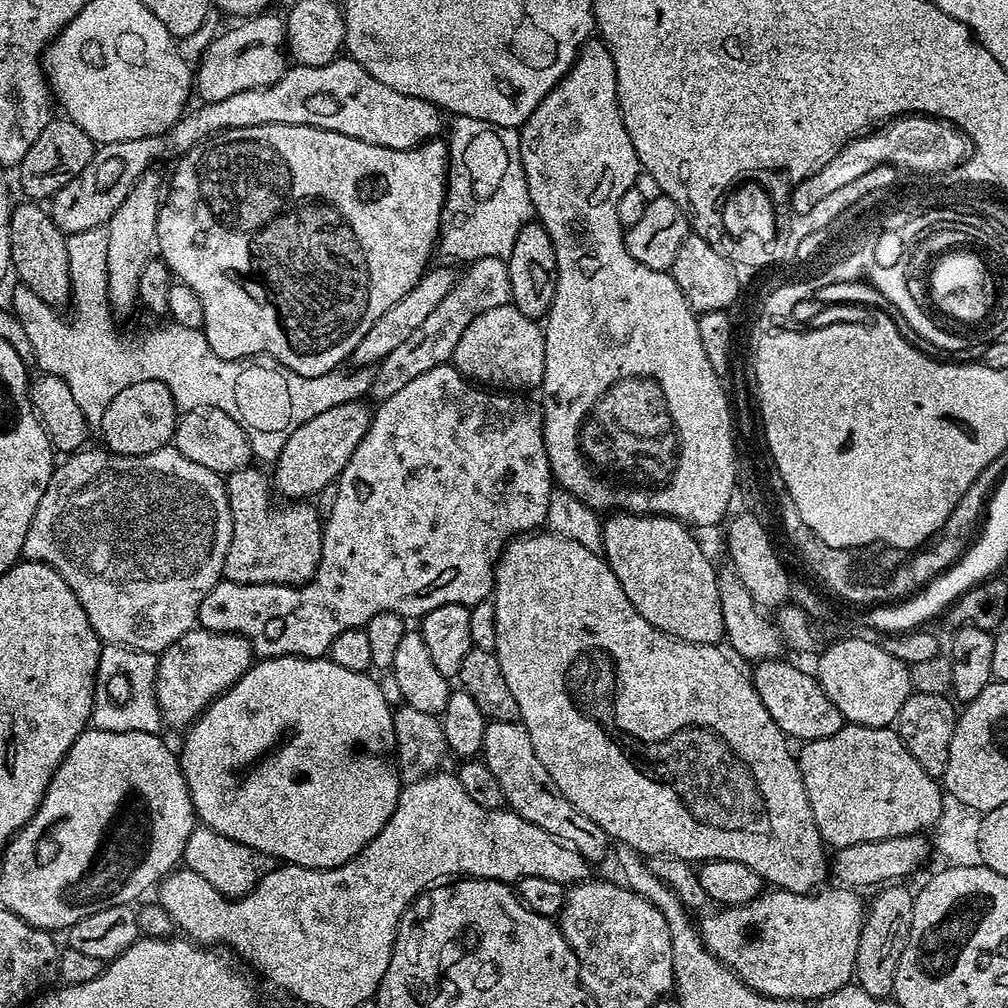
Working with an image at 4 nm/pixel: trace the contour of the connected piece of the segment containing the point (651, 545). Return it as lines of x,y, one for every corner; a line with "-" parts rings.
612,514
609,516
612,517
603,521
604,547
602,555
608,561
610,570
618,578
622,590
626,590
626,598
630,598
634,610
638,610
638,614
642,614
642,618
646,618
646,622
650,622
650,626
662,630
668,636
673,636
675,640
685,640
691,644
719,645
725,639
725,634
722,622
722,602
718,594
718,568
708,561
703,546
688,533
691,532
689,525
684,524
681,520
675,520
672,516
649,516
647,514

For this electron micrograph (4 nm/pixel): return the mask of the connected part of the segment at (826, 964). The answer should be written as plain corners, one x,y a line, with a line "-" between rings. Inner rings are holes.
835,886
836,888
828,887
821,887
811,894
806,892
788,892
785,888
764,890
748,904
733,904
731,906
717,907
715,910
712,910
716,912
709,911
707,914
704,914
709,914
709,916
699,917
698,927
700,929
700,937
710,950
710,954
718,957
742,983
750,986
755,992
761,992
763,996
782,998
783,1000
803,1000
805,1002
821,1000
826,994
834,994
834,990
844,988
847,984
853,983
856,970
856,955
858,954
858,946
860,945
860,931
864,925
864,917
866,915
865,901
860,901
856,897
859,895
853,889
847,886

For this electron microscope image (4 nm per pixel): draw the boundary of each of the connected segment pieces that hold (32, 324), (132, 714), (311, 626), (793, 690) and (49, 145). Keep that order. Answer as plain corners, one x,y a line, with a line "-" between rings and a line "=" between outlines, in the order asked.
107,227
91,228
81,232
73,232
68,236
68,253
70,254
70,278
72,279
72,299
70,309
72,316
60,316
57,309
51,308
34,290
17,283
12,292
10,311
16,315
18,322
26,330
30,342
34,345
35,367
41,373
62,378
70,386
70,392
78,401
82,414
86,414
86,422
90,426
98,426
102,422
102,414
106,414
106,406
110,406
110,398
118,394
118,390
126,390
134,382
157,380
166,385
170,394
174,394
174,402
181,413
198,410
198,406
214,406
225,414
230,414
238,426
246,434
252,447
252,455
257,461
274,462
279,456
282,446
286,446
286,438
302,426
302,422
310,422
310,418
318,418
322,410
330,410
330,406
342,406
342,402
359,400
367,397
372,388
375,367
353,367
350,372
333,370
321,376
303,376
286,366
282,366
269,356
246,356
243,360
227,360
218,358
214,350
210,350
208,339
198,328
178,326
164,322
161,328
152,328
141,334
137,340
123,340
116,329
112,304
108,301
108,270
106,266
108,238
=
104,644
100,650
100,665
96,668
96,694
91,723
102,732
155,732
162,728
160,708
156,705
156,661
150,652
125,648
123,644
=
451,363
434,366
426,374
418,374
407,386
402,386
398,394
379,401
372,413
372,421
366,430
366,438
358,442
358,450
350,454
350,462
342,470
338,484
338,498
327,519
323,521
324,541
320,565
307,584
293,586
290,584
239,584
221,579
220,583
202,598
199,627
211,632
236,632
245,636
257,657
270,656
311,656
320,658
342,634
342,630
363,628
379,612
393,612
405,618
419,618
430,610
447,604
479,604
481,600
491,597
496,578
496,564
508,541
517,536
532,534
547,521
550,494
554,487
552,471
544,446
544,413
540,411
535,399
527,400
524,394
505,394
500,390
485,390
469,382
=
784,658
762,660
751,669
750,679
756,687
758,698
762,698
762,706
770,710
770,718
778,722
784,735
793,741
807,742
818,738
830,738
830,734
838,734
846,721
838,706
826,698
819,680
811,671
803,672
792,664
787,664
=
54,118
46,126
46,130
42,130
38,138
34,138
34,146
26,150
26,158
22,158
18,166
20,184
28,195
25,197
51,198
55,192
62,190
62,186
66,186
66,182
70,182
70,178
86,170
86,162
90,162
93,151
94,142
88,137
86,130
82,130
82,126
67,118

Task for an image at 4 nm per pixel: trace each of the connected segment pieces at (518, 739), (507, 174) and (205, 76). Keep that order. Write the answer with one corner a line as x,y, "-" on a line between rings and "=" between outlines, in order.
516,720
491,721
484,730
482,759
486,766
490,766
494,778
498,778
504,803
511,811
526,818
526,822
534,822
534,826
546,830
563,844
569,844
586,861
600,860
607,852
609,855
610,837
604,833
602,826
598,826
598,822
590,822
590,818
578,811
564,797
562,790
554,786
554,778
550,778
546,766
538,762
538,754
534,754
534,742
530,742
530,734
523,723
=
457,116
451,121
450,132
452,137
447,137
448,145
448,190
444,193
444,209
440,215
440,235
438,237
439,255
449,256
452,260
464,260
471,262
478,258
498,258
504,260
514,250
514,241
518,236
518,230
533,217
532,203
530,202
529,187
526,186
525,170
521,166
520,133
517,129
506,126
494,126
490,122
482,122
478,118
466,118
=
261,14
241,19
229,32
216,36
208,44
204,57
200,60
200,68
194,72
194,92
205,104
222,102
222,98
230,98
230,94
238,94
241,90
265,88
286,71
286,41
284,39
284,20
281,17

